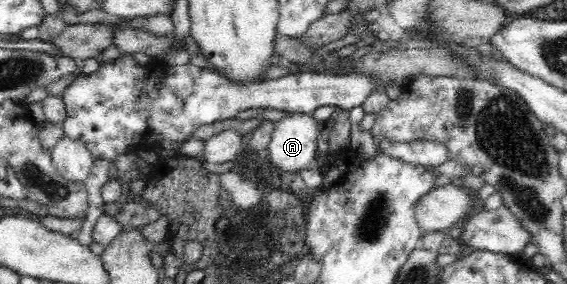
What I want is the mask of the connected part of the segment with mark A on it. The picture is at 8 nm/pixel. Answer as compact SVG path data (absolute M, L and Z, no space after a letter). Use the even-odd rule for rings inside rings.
M294 112L276 123L276 129L269 141L268 153L274 167L281 169L287 176L298 174L304 169L314 166L317 151L317 139L323 126L308 113Z

